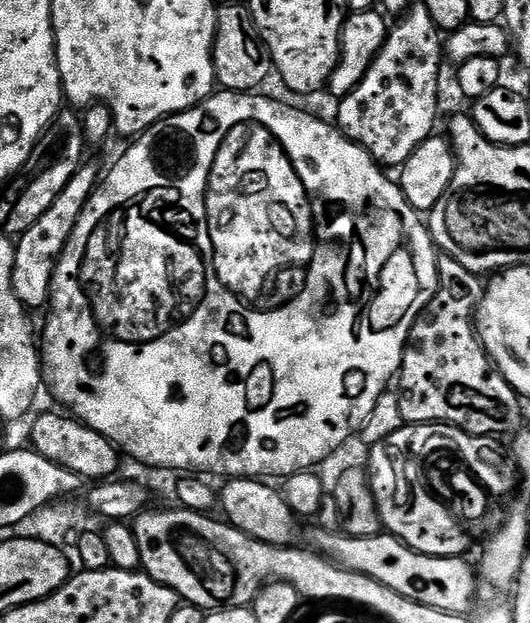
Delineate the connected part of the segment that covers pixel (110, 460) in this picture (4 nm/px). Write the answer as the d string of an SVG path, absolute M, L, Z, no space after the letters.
M64 412L37 413L30 446L37 454L46 456L46 460L80 475L85 480L111 479L119 471L122 461L121 451L113 446L109 438L103 438L101 434Z

